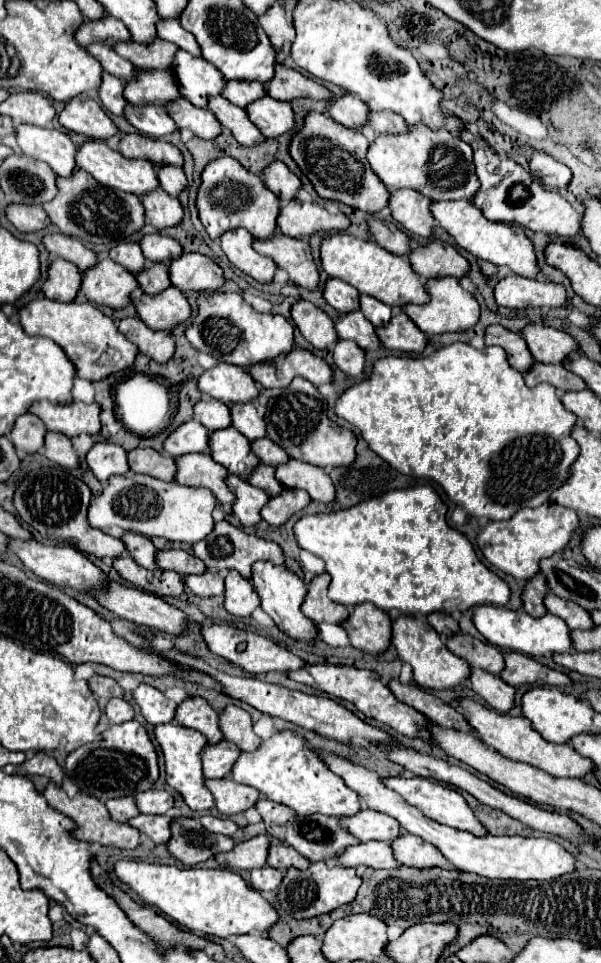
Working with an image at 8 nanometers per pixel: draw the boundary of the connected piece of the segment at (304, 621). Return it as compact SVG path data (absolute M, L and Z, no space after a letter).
M260 560L252 566L252 584L260 596L262 610L266 614L270 614L270 618L276 622L276 626L284 634L288 634L290 638L294 638L298 642L306 642L306 644L314 644L318 640L316 624L312 620L308 620L300 610L304 596L306 596L306 586L296 574L292 574L286 566L274 566L272 562Z

